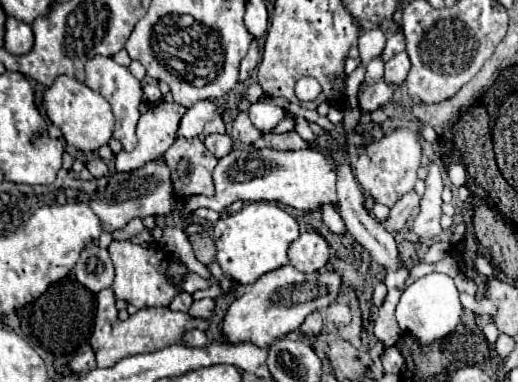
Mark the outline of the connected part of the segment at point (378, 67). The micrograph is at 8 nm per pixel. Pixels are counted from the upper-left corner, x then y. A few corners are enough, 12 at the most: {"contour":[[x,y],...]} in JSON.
{"contour":[[377,56],[367,64],[367,78],[361,84],[373,84],[383,74],[383,58]]}

